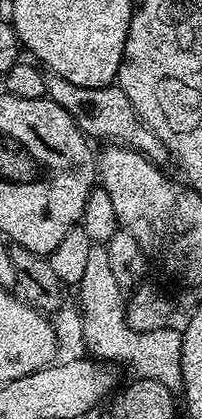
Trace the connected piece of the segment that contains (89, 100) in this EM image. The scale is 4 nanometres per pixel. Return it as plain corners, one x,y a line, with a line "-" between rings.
54,75
47,77
47,97
57,103
77,123
77,127
88,138
103,141
99,143
114,143
135,149
144,153
147,158
156,163
168,160
169,154
165,143
155,137
155,132
147,128
137,115
133,103
129,103
129,95
121,91
118,84
112,83
105,87
77,87
77,83
69,83
69,79
61,79

